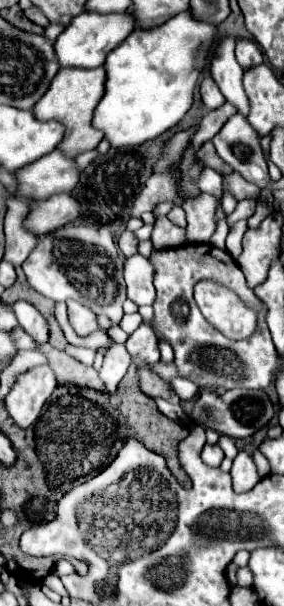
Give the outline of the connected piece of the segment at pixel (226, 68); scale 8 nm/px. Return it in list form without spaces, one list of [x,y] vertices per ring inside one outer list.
[[[223,35],[219,39],[217,49],[213,53],[213,59],[209,63],[209,71],[215,79],[215,83],[219,85],[221,93],[225,95],[225,99],[229,103],[233,103],[241,115],[247,117],[249,101],[247,101],[247,95],[243,91],[243,83],[241,83],[243,69],[235,61],[233,51],[235,51],[235,37]]]

